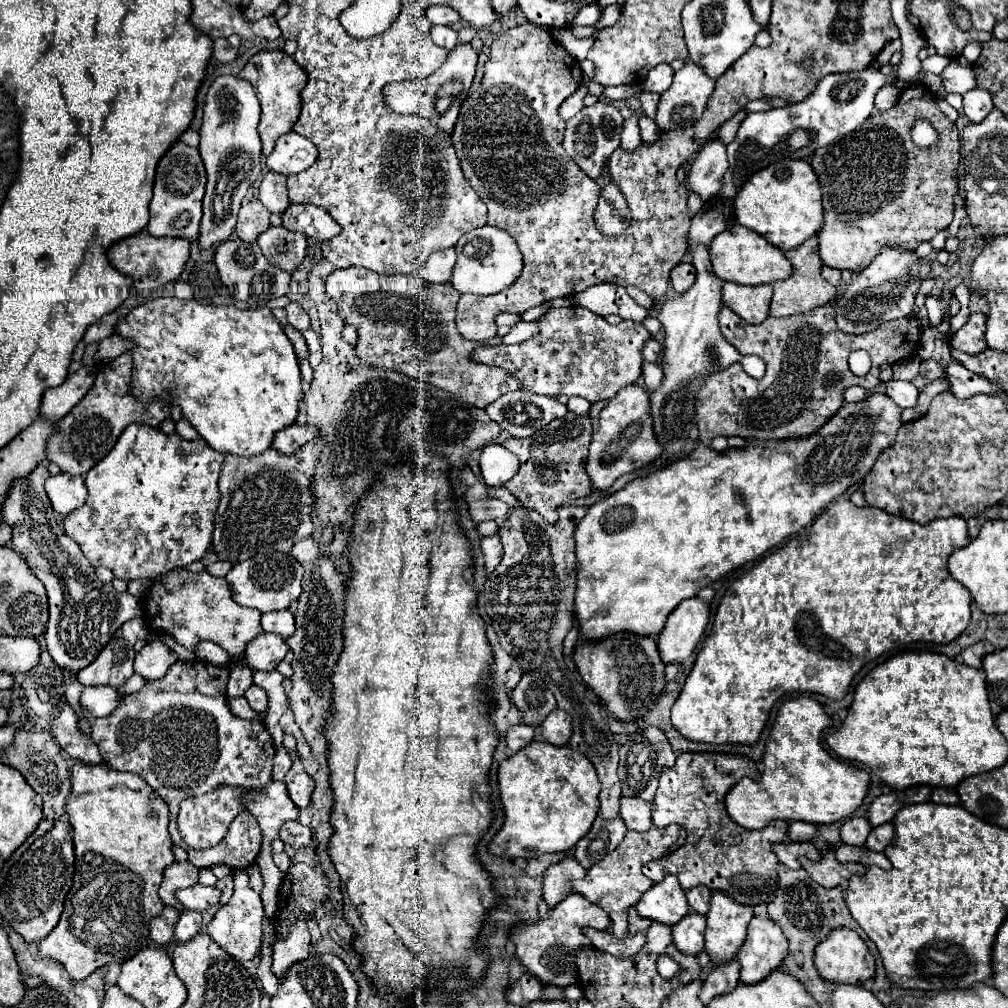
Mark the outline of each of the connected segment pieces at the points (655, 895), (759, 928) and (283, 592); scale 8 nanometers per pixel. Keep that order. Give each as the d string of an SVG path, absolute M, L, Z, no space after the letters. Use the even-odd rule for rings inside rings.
M665 876L659 884L653 884L635 906L641 918L649 918L661 924L677 924L689 914L689 904L685 900L685 890L679 886L677 876Z
M753 916L749 932L737 960L741 962L741 982L757 984L777 970L789 952L787 938L771 918Z
M283 552L257 554L251 560L235 564L225 576L231 590L231 598L239 606L249 606L259 612L287 610L289 604L297 600L301 594L301 578L303 578L301 564L291 554L283 554Z

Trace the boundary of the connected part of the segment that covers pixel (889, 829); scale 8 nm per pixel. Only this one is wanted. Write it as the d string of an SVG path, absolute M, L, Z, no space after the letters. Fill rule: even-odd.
M883 824L871 830L871 836L867 838L867 848L875 852L883 852L891 842L895 840L895 826L893 824Z

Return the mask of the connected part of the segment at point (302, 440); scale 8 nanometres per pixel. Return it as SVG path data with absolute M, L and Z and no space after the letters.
M293 424L291 428L287 428L283 432L277 432L273 446L275 446L277 452L289 456L289 454L295 454L303 444L311 442L313 438L315 438L315 428Z

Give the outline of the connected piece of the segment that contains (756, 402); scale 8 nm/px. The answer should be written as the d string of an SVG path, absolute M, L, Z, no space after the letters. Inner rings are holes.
M825 304L819 306L811 312L805 314L795 314L789 318L773 318L769 316L765 322L761 322L759 326L751 326L747 324L743 318L739 318L731 308L723 306L721 314L719 314L719 324L721 324L721 332L725 334L725 338L743 354L755 354L759 358L763 358L765 366L767 366L767 374L761 380L751 378L741 364L733 364L731 368L717 372L713 376L709 376L709 380L703 384L701 392L699 392L699 400L697 400L697 428L699 428L699 440L705 446L711 446L711 440L715 436L741 436L745 440L787 440L787 438L807 438L815 432L819 432L829 418L833 418L837 414L837 410L843 406L843 394L849 386L863 386L867 390L875 388L879 384L879 372L881 366L893 366L895 362L907 360L917 352L917 344L921 340L921 328L919 328L919 320L909 314L891 322L883 322L877 330L861 334L861 336L853 336L853 334L845 334L843 330L839 330L839 326L835 324L835 304ZM853 350L865 350L871 356L871 370L867 376L855 376L849 366L847 366L847 358ZM827 372L843 372L843 380L839 384L835 384L835 388L823 388L823 380L827 380Z

